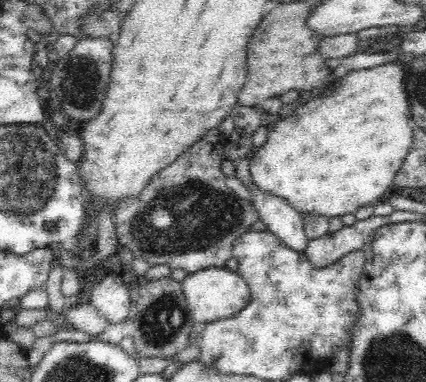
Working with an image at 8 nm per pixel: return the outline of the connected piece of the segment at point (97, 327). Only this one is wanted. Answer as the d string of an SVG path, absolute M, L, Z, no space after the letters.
M87 300L76 306L67 306L63 316L65 326L82 330L91 336L101 335L111 326L110 322L103 318Z

